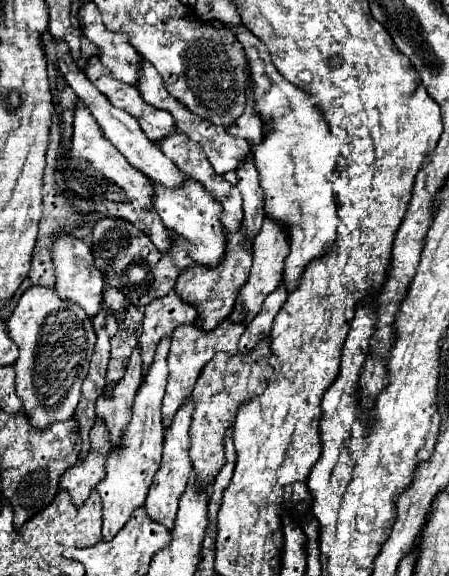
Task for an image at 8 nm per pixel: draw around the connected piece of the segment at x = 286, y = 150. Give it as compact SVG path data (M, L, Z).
M241 26L233 28L233 34L245 50L251 68L257 116L261 116L265 128L265 140L253 148L261 188L265 192L263 208L271 220L281 220L281 224L285 224L285 232L289 232L291 252L285 260L283 280L285 288L293 292L301 280L305 264L329 254L341 222L333 210L333 196L327 188L327 172L333 168L331 156L325 154L329 126L323 112L313 104L313 98L277 72L267 46L251 30Z

